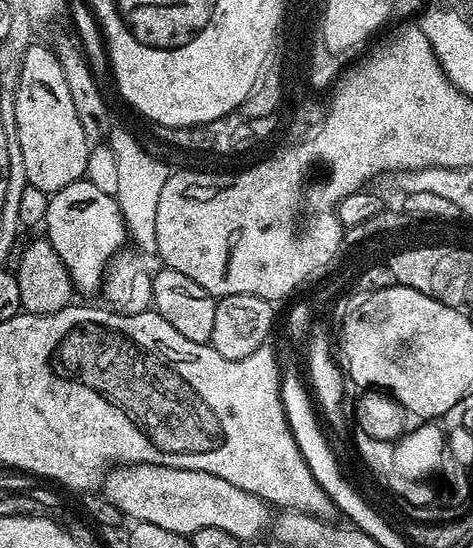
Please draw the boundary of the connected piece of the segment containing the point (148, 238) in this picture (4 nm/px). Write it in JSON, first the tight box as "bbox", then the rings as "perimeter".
{"bbox":[108,128,171,254],"perimeter":[[[111,128],[108,134],[110,149],[114,152],[113,196],[118,202],[126,232],[131,242],[135,241],[144,252],[157,254],[156,203],[160,203],[160,190],[170,178],[171,170],[158,157],[153,157],[126,129]]]}

